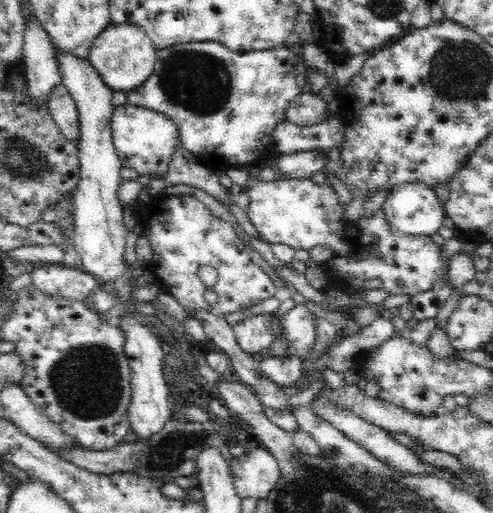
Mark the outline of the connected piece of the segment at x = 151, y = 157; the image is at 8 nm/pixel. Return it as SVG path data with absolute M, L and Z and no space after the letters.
M117 105L111 113L110 128L112 142L125 167L137 169L140 175L153 171L165 175L173 147L179 145L178 130L171 119L149 109Z

